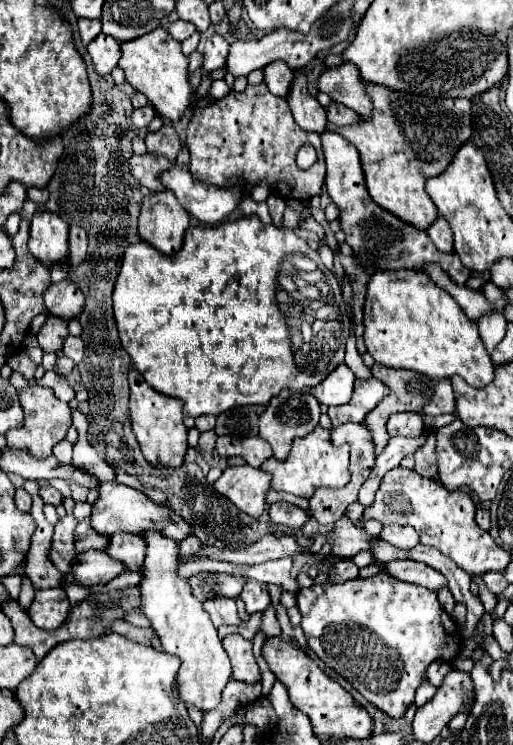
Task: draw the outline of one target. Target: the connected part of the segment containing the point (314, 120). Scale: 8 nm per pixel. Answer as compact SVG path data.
M296 74L296 80L294 80L290 94L288 94L288 106L294 114L296 124L304 132L318 132L318 134L326 132L326 126L328 126L326 110L312 94L308 94L304 74Z

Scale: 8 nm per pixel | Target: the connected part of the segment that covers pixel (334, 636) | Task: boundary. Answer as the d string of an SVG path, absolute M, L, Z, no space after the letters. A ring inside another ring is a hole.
M386 572L372 578L354 578L344 584L314 584L298 592L302 630L312 652L346 678L368 702L390 718L402 718L414 702L416 688L426 680L426 668L434 660L452 660L460 652L460 632L456 622L442 610L436 592L418 584L402 582Z

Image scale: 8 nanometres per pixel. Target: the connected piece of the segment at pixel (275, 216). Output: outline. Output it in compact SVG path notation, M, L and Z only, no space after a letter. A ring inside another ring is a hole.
M270 194L266 200L266 203L269 208L272 223L279 228L284 228L283 213L287 206L286 201L279 196Z

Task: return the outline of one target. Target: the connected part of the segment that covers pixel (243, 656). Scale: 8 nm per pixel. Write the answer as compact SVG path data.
M230 634L222 640L224 650L228 652L228 658L232 662L232 678L256 684L260 682L260 670L256 664L256 658L252 654L252 642L244 640L240 634Z

